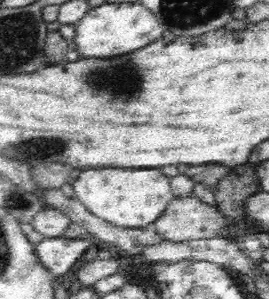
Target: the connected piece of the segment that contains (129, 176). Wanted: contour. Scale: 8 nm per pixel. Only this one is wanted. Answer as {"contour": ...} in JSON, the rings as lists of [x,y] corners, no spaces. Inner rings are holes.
{"contour":[[[91,168],[81,170],[73,182],[77,200],[97,218],[119,228],[151,228],[173,202],[171,178],[163,170],[141,168]]]}

